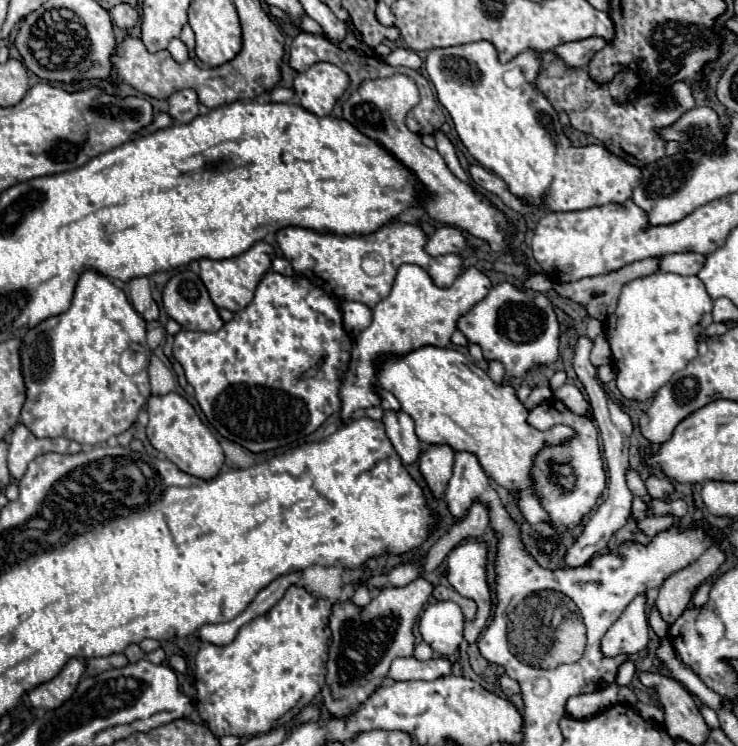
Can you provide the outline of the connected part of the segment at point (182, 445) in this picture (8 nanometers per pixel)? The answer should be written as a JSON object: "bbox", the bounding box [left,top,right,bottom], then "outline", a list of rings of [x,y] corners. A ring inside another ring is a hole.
{"bbox":[146,393,224,481],"outline":[[[168,393],[164,397],[152,395],[146,403],[146,409],[150,415],[146,435],[156,451],[162,451],[166,459],[170,459],[180,471],[204,481],[210,481],[220,473],[224,465],[224,451],[184,397],[180,397],[178,393]]]}

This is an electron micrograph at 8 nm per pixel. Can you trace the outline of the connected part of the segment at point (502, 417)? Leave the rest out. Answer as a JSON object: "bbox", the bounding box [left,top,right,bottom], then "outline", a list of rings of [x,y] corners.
{"bbox":[378,347,574,525],"outline":[[[422,347],[422,349],[416,349],[416,351],[412,351],[412,353],[408,353],[408,355],[404,355],[402,359],[400,357],[390,357],[390,359],[386,359],[382,365],[378,365],[378,383],[380,383],[380,387],[382,389],[386,389],[386,391],[390,391],[398,401],[400,401],[400,405],[402,405],[402,411],[404,413],[408,413],[412,419],[414,419],[414,423],[416,423],[416,435],[418,435],[418,439],[422,441],[422,443],[426,443],[426,445],[450,445],[454,451],[458,451],[458,449],[466,449],[468,453],[474,453],[476,457],[478,457],[478,463],[482,465],[482,469],[486,471],[486,475],[494,481],[494,485],[500,485],[500,487],[504,487],[508,493],[516,493],[516,507],[520,509],[520,513],[522,513],[522,517],[524,517],[524,521],[526,523],[530,523],[530,525],[538,525],[538,523],[548,523],[548,525],[552,525],[552,521],[550,521],[550,515],[546,513],[546,509],[542,507],[542,501],[540,501],[540,497],[538,497],[538,493],[534,491],[534,481],[532,481],[532,463],[534,463],[534,459],[536,459],[536,455],[544,449],[544,447],[548,447],[548,445],[562,445],[562,443],[566,443],[570,437],[574,437],[574,429],[570,429],[568,425],[556,425],[554,429],[548,429],[548,431],[538,431],[538,429],[534,429],[532,425],[528,425],[528,421],[526,421],[526,417],[528,417],[528,409],[518,401],[518,397],[516,397],[516,389],[514,387],[510,387],[510,385],[504,385],[504,383],[494,383],[488,375],[486,375],[486,371],[482,371],[480,367],[476,367],[466,355],[462,355],[462,353],[458,353],[458,351],[454,351],[454,349],[440,349],[440,347]]]}

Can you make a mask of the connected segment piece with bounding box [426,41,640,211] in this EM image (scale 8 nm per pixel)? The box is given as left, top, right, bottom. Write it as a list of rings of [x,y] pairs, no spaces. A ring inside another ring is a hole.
[[[476,41],[456,47],[440,47],[432,49],[426,57],[426,71],[430,75],[430,81],[436,87],[438,101],[448,109],[454,127],[466,145],[468,153],[488,171],[496,173],[510,193],[514,193],[518,199],[526,201],[534,209],[546,209],[546,211],[582,211],[596,205],[606,203],[622,203],[632,197],[632,189],[640,181],[640,169],[614,157],[604,145],[584,145],[576,147],[566,137],[558,111],[550,105],[548,97],[544,93],[538,93],[538,87],[534,85],[538,69],[542,65],[540,53],[534,49],[528,49],[514,57],[508,63],[498,61],[496,47],[490,41]],[[522,67],[524,71],[524,85],[518,89],[506,87],[502,75],[508,69]]]

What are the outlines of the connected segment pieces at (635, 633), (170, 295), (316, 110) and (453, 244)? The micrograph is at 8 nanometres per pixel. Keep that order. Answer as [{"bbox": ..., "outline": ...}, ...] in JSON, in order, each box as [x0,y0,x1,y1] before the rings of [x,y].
[{"bbox":[602,595,648,657],"outline":[[[638,595],[624,613],[616,619],[616,623],[602,637],[602,655],[618,657],[618,655],[636,655],[646,649],[648,635],[648,619],[646,619],[646,597]]]},{"bbox":[162,269,222,331],"outline":[[[186,269],[176,273],[162,291],[162,303],[166,313],[180,321],[182,329],[190,331],[218,331],[222,327],[222,319],[208,297],[208,291],[200,277]]]},{"bbox":[294,63,348,117],"outline":[[[316,63],[312,69],[302,71],[302,73],[298,73],[294,77],[294,89],[296,89],[298,97],[300,97],[300,105],[304,109],[308,109],[310,113],[320,115],[320,117],[332,113],[334,103],[346,91],[346,87],[348,87],[348,75],[342,69],[338,69],[336,65],[332,65],[332,63]]]},{"bbox":[426,225,470,257],"outline":[[[442,225],[442,227],[436,229],[434,235],[430,235],[426,251],[436,257],[436,255],[446,255],[446,253],[460,253],[468,247],[470,245],[468,245],[464,233],[458,227]]]}]

